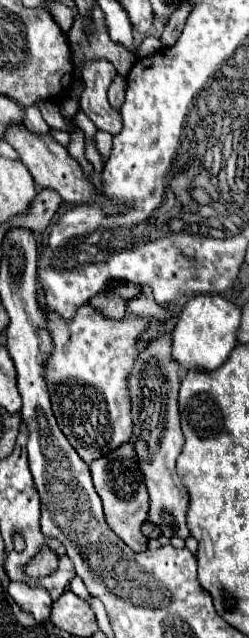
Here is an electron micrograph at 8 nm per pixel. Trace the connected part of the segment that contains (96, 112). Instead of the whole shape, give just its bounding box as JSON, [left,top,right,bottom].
[81,59,123,135]

